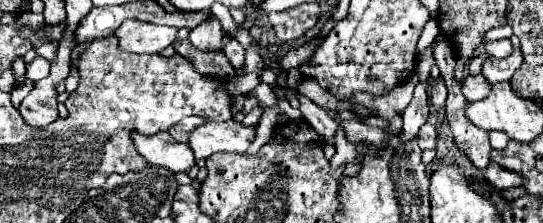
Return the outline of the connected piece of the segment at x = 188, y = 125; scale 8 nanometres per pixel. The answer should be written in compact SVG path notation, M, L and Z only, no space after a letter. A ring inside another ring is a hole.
M185 117L185 119L181 119L177 125L173 125L173 127L169 129L169 133L171 133L173 139L187 143L187 141L189 141L189 133L191 133L195 127L199 127L201 123L205 123L205 121L207 121L207 119L201 119L201 117Z

